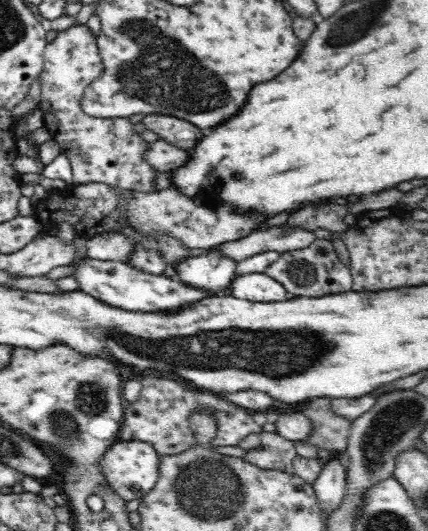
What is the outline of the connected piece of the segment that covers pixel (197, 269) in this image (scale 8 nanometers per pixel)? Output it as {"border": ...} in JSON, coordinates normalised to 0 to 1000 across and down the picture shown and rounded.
{"border":[[[493,471],[481,480],[423,488],[404,507],[418,531],[474,550],[516,556],[535,544],[549,522],[551,495],[540,486],[521,486],[507,471]]]}

